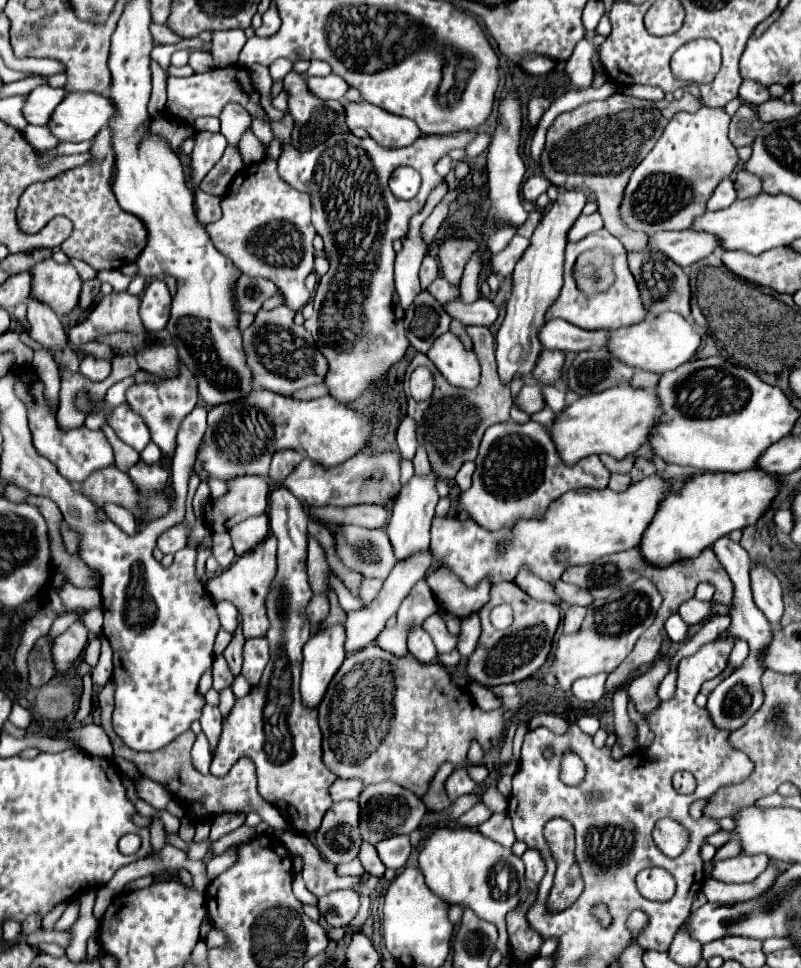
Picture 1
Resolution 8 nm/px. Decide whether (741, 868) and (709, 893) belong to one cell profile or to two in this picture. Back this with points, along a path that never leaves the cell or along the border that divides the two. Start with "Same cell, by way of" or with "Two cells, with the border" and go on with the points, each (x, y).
Two cells, with the border (708, 877), (722, 881), (722, 883), (748, 884), (755, 881), (756, 877), (759, 877), (772, 861)

